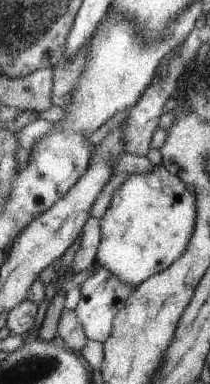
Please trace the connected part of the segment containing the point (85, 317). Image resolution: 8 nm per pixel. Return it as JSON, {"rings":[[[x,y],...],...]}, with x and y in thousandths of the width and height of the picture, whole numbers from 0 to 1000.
{"rings":[[[448,688],[419,724],[381,747],[381,786],[362,794],[357,815],[390,844],[405,872],[429,885],[495,891],[529,872],[552,815],[595,794],[610,773],[657,742],[624,742],[557,727],[486,690]]]}

